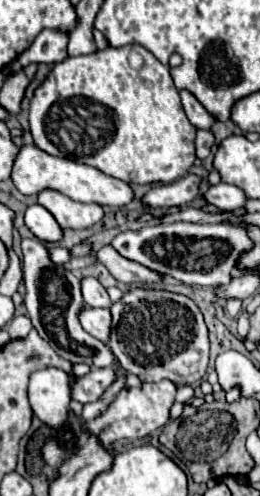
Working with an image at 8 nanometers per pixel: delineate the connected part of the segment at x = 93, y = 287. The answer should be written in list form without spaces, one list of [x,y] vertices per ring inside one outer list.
[[[92,277],[82,279],[82,295],[84,295],[84,303],[88,307],[106,307],[108,309],[112,305],[106,289]]]

